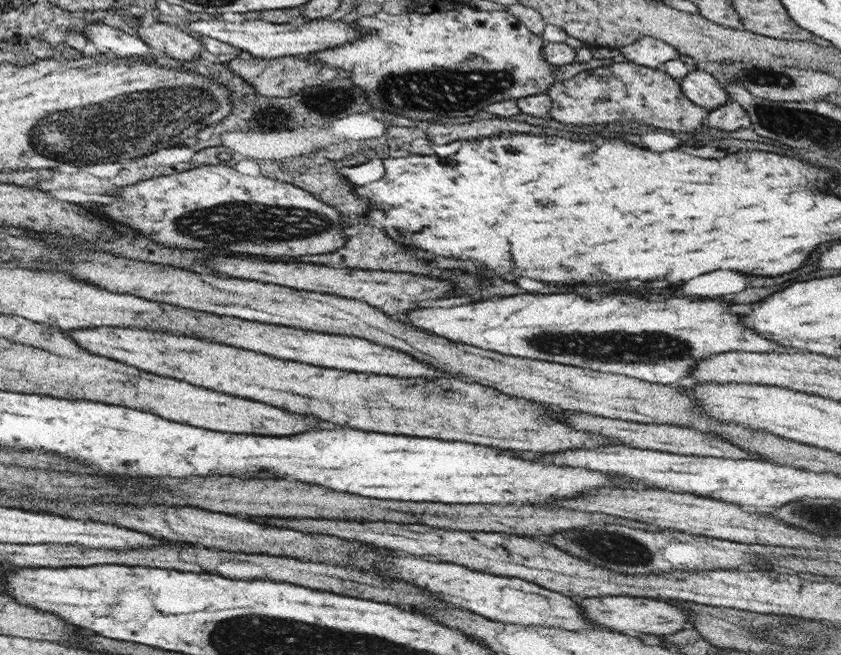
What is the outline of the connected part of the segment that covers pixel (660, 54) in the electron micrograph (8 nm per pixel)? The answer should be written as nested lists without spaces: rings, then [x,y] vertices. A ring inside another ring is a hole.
[[[644,36],[632,44],[618,49],[621,56],[627,61],[644,66],[645,68],[655,69],[657,64],[663,64],[668,60],[678,58],[677,50],[667,45],[661,40]]]

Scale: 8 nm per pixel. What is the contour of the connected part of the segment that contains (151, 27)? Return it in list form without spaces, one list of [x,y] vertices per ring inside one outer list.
[[[156,21],[136,27],[139,40],[156,53],[175,60],[203,59],[201,43],[175,25]]]

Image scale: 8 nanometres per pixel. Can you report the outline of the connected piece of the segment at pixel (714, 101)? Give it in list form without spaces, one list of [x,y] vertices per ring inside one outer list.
[[[694,69],[678,80],[681,92],[701,108],[717,108],[728,101],[727,93],[711,75]]]

